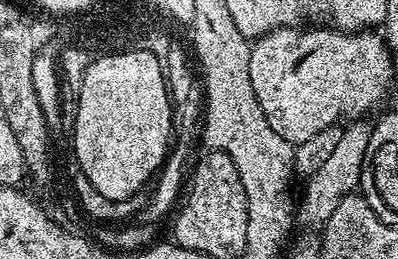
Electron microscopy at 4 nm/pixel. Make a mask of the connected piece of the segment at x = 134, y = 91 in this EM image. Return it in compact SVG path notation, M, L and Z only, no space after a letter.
M143 47L131 48L127 52L125 57L101 61L87 73L87 85L82 85L77 103L74 130L79 172L84 173L92 186L102 195L106 195L106 199L115 201L133 200L137 196L135 193L148 180L151 182L157 176L170 153L170 142L174 137L174 122L168 118L168 108L165 105L165 96L169 90L161 89L160 74L157 73L156 65L160 57Z

